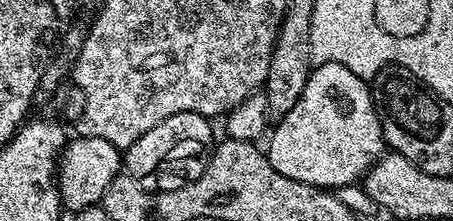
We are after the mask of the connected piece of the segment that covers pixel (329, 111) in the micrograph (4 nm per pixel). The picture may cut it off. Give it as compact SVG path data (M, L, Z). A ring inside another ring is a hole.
M339 62L318 64L310 71L299 102L272 125L268 140L267 155L279 174L326 190L358 183L387 148L370 85Z

